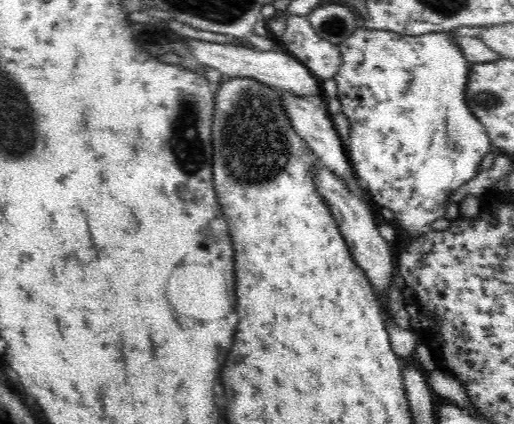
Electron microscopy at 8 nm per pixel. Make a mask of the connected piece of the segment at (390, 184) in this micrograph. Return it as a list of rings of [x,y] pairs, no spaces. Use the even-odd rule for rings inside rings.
[[[358,28],[355,33],[350,34],[341,44],[338,44],[342,54],[342,63],[334,76],[337,83],[337,98],[340,100],[342,111],[347,115],[350,122],[350,143],[348,146],[348,157],[353,165],[357,182],[362,189],[365,189],[366,197],[374,200],[381,207],[389,208],[395,212],[395,223],[416,240],[427,236],[432,230],[432,222],[444,217],[447,204],[451,193],[457,188],[462,187],[466,182],[475,178],[481,171],[479,164],[485,154],[494,151],[488,131],[485,130],[483,123],[472,113],[471,106],[465,100],[465,88],[467,78],[469,78],[470,63],[461,53],[459,45],[453,41],[454,32],[450,33],[427,33],[419,36],[402,35],[385,30],[369,30]]]

